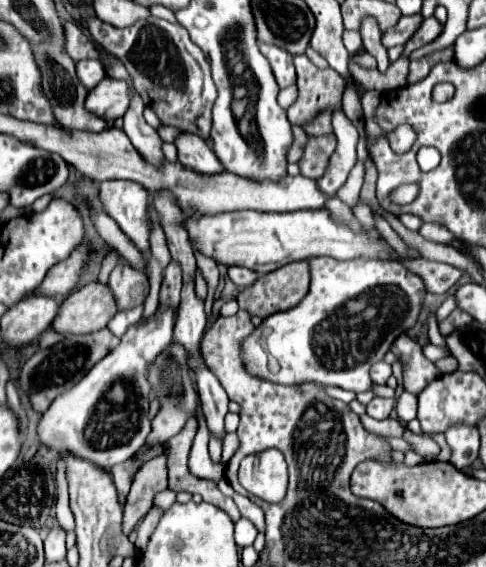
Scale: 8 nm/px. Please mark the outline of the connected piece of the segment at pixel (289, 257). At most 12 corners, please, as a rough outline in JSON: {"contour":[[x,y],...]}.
{"contour":[[328,211],[186,219],[236,287],[292,261],[398,253]]}

